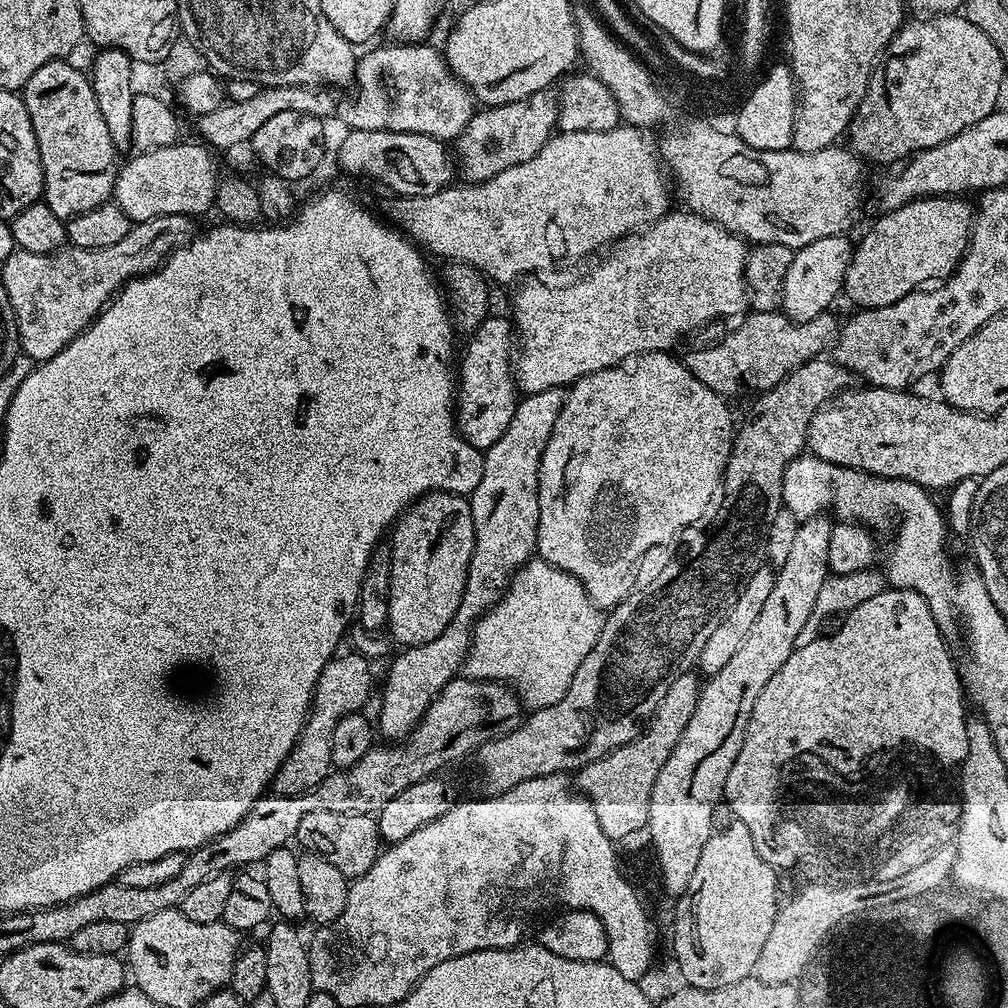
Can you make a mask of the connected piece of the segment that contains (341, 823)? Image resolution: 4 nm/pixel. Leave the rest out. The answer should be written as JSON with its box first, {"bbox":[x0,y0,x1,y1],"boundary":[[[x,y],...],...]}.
{"bbox":[295,810,382,881],"boundary":[[[316,810],[314,814],[306,814],[302,822],[298,822],[295,843],[301,844],[304,852],[313,852],[333,866],[338,866],[349,881],[357,880],[370,866],[374,866],[382,851],[380,825],[372,814],[334,814],[331,810]]]}

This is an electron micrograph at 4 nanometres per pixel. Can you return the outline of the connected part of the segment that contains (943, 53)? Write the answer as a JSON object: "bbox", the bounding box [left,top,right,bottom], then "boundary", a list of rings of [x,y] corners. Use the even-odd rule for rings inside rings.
{"bbox":[851,14,1006,165],"boundary":[[[932,14],[916,19],[920,20],[913,24],[905,23],[888,43],[887,55],[873,71],[866,94],[852,118],[851,151],[869,165],[899,165],[918,152],[925,152],[954,138],[962,130],[974,126],[974,122],[982,122],[982,118],[997,111],[999,105],[996,103],[1000,100],[1006,66],[994,42],[990,42],[990,38],[986,38],[986,34],[982,34],[982,30],[962,14]]]}

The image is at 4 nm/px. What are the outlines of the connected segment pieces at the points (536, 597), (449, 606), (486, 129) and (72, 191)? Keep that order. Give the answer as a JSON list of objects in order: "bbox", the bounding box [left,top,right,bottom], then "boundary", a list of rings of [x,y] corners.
[{"bbox":[462,558,605,710],"boundary":[[[533,558],[517,570],[512,581],[508,583],[508,589],[504,591],[504,595],[501,596],[497,604],[473,626],[472,644],[468,647],[468,655],[465,656],[462,665],[463,675],[473,680],[499,680],[501,684],[509,685],[512,691],[519,696],[520,703],[525,709],[535,710],[538,708],[549,708],[557,704],[566,694],[566,690],[570,686],[570,682],[574,678],[578,666],[582,666],[582,658],[586,658],[586,654],[590,654],[594,642],[598,642],[598,634],[602,630],[605,619],[605,613],[593,604],[590,597],[586,594],[586,590],[576,578],[570,574],[566,574],[562,570],[558,570],[552,564],[547,564],[545,560]]]},{"bbox":[387,492,474,648],"boundary":[[[428,492],[396,521],[390,543],[392,573],[387,631],[404,648],[434,642],[456,617],[466,590],[466,574],[474,550],[471,503],[454,492]]]},{"bbox":[454,90,557,184],"boundary":[[[545,90],[530,94],[530,98],[522,98],[518,102],[473,112],[466,130],[462,130],[462,134],[454,141],[459,175],[461,172],[469,184],[482,183],[504,170],[529,162],[557,131],[557,107],[557,93]]]},{"bbox":[22,59,118,222],"boundary":[[[67,59],[46,62],[22,90],[42,158],[42,200],[65,222],[109,203],[116,190],[118,171],[118,153],[102,119],[102,110],[98,110],[89,73],[68,63],[72,62]]]}]

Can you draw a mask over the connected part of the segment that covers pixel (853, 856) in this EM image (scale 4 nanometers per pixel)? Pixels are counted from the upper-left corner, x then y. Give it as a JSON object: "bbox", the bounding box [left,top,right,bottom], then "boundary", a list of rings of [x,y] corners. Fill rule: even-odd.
{"bbox":[723,587,969,884],"boundary":[[[885,587],[882,594],[874,594],[874,598],[870,598],[870,602],[862,602],[862,606],[858,606],[853,612],[847,613],[843,617],[841,626],[837,632],[821,635],[820,639],[810,642],[810,646],[796,647],[790,654],[790,658],[786,658],[786,662],[782,662],[782,666],[778,670],[778,674],[774,674],[774,678],[770,678],[770,682],[766,682],[766,686],[762,686],[762,690],[758,694],[758,698],[754,702],[754,710],[748,719],[748,725],[744,731],[744,741],[740,747],[738,758],[734,762],[734,766],[730,770],[730,774],[724,783],[723,803],[728,803],[728,808],[733,812],[735,819],[742,826],[746,826],[746,830],[750,830],[750,838],[754,838],[754,850],[758,850],[758,854],[772,868],[783,870],[783,868],[793,868],[796,872],[808,876],[809,881],[819,882],[822,884],[861,884],[862,882],[894,882],[894,878],[902,878],[902,874],[910,874],[910,870],[917,869],[922,866],[922,862],[926,862],[934,850],[939,848],[947,848],[955,841],[960,826],[960,814],[962,811],[962,797],[958,787],[958,773],[960,765],[968,756],[968,739],[966,738],[966,726],[969,717],[964,716],[964,704],[966,705],[966,693],[962,687],[961,677],[958,675],[958,668],[952,665],[952,656],[948,653],[948,648],[944,645],[945,633],[936,625],[936,620],[932,616],[932,612],[928,609],[928,603],[922,598],[922,594],[918,594],[912,588],[894,588]]]}

